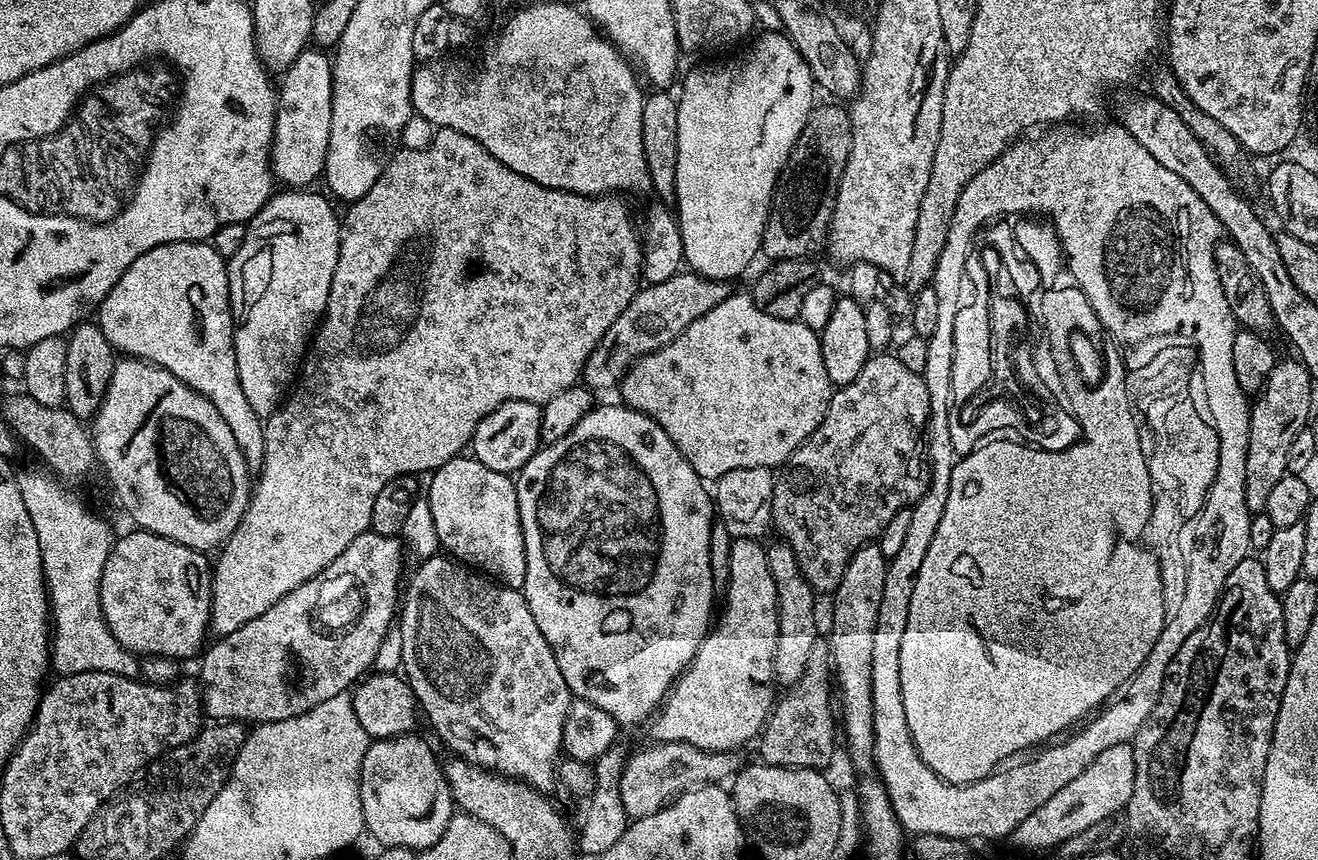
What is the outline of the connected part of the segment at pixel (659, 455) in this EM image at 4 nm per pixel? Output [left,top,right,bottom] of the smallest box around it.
[514,402,714,726]

